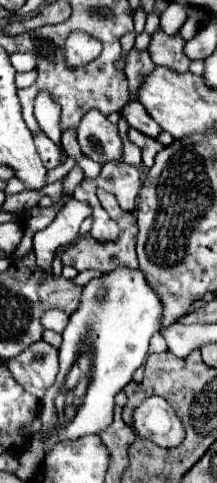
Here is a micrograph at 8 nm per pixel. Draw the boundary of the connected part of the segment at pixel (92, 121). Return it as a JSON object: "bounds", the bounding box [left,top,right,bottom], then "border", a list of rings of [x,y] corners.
{"bounds":[79,111,123,163],"border":[[[89,111],[81,119],[79,127],[79,145],[81,151],[97,161],[97,163],[107,163],[107,161],[119,161],[123,153],[123,143],[117,133],[117,125],[109,123],[105,115],[99,111]]]}

